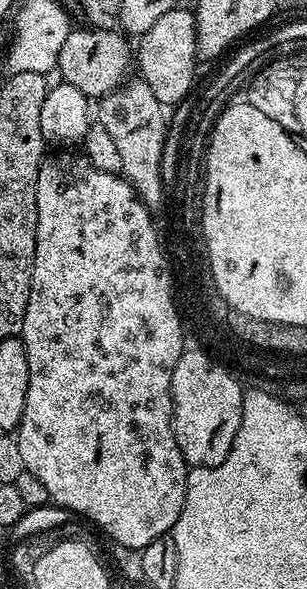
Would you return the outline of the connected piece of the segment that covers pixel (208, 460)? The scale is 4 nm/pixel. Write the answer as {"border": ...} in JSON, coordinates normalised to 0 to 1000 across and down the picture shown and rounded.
{"border":[[[596,594],[586,613],[573,613],[573,626],[560,626],[560,654],[554,666],[560,667],[560,681],[567,683],[567,740],[573,742],[573,756],[586,756],[586,769],[599,776],[609,795],[625,793],[700,793],[717,789],[743,776],[743,769],[756,762],[756,756],[769,749],[769,735],[788,720],[788,666],[792,652],[775,652],[775,643],[736,623],[720,623],[704,611],[684,603],[668,603],[668,594],[638,596]]]}

